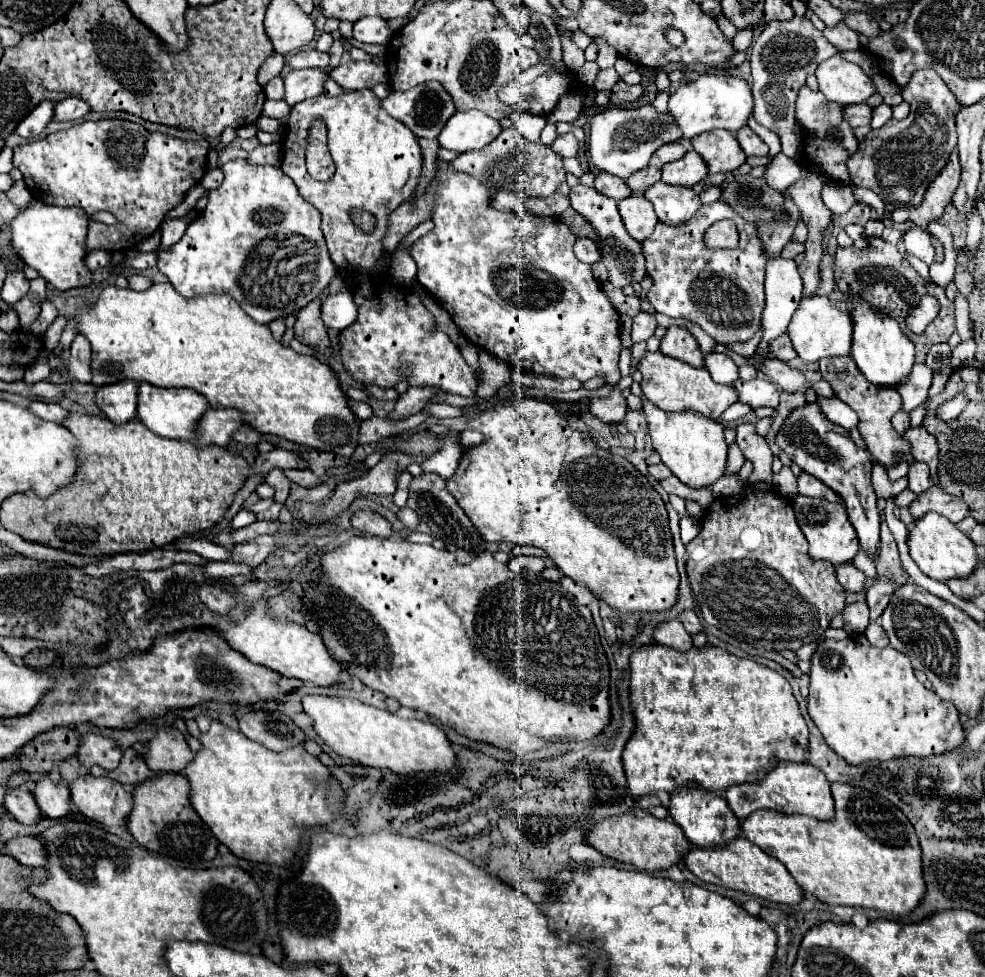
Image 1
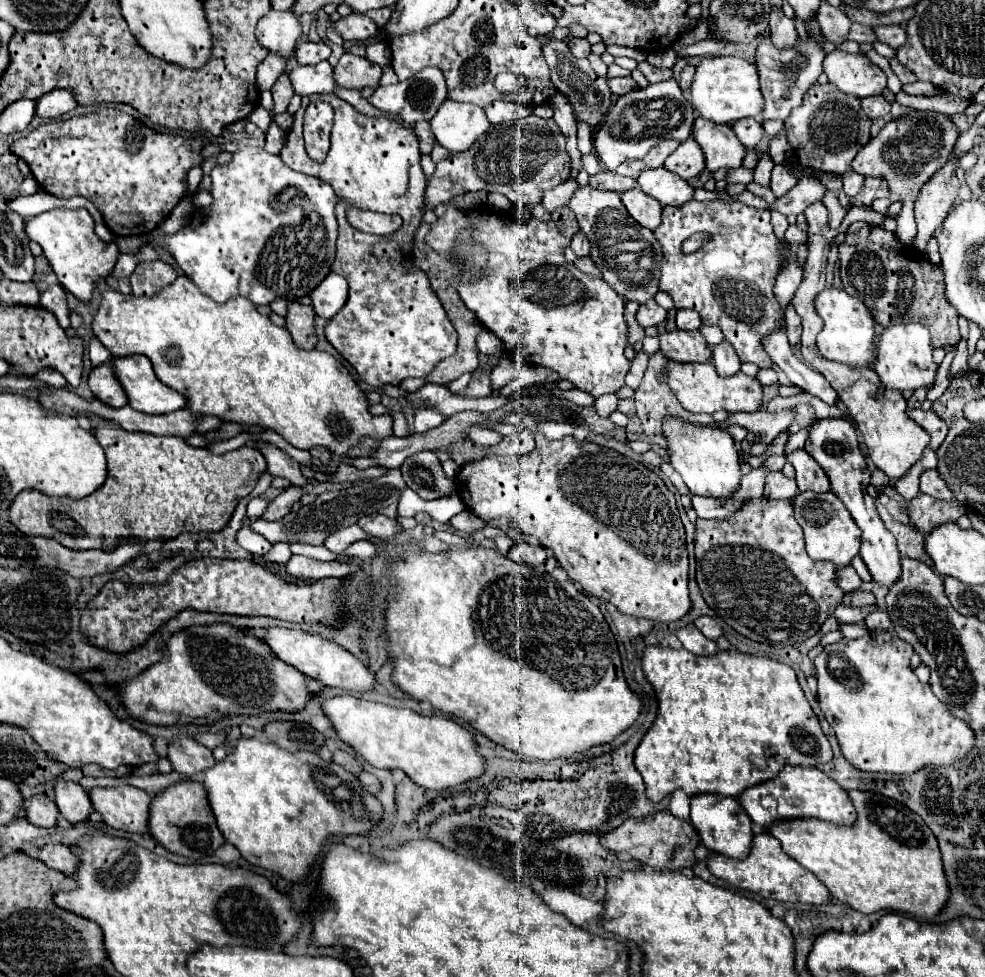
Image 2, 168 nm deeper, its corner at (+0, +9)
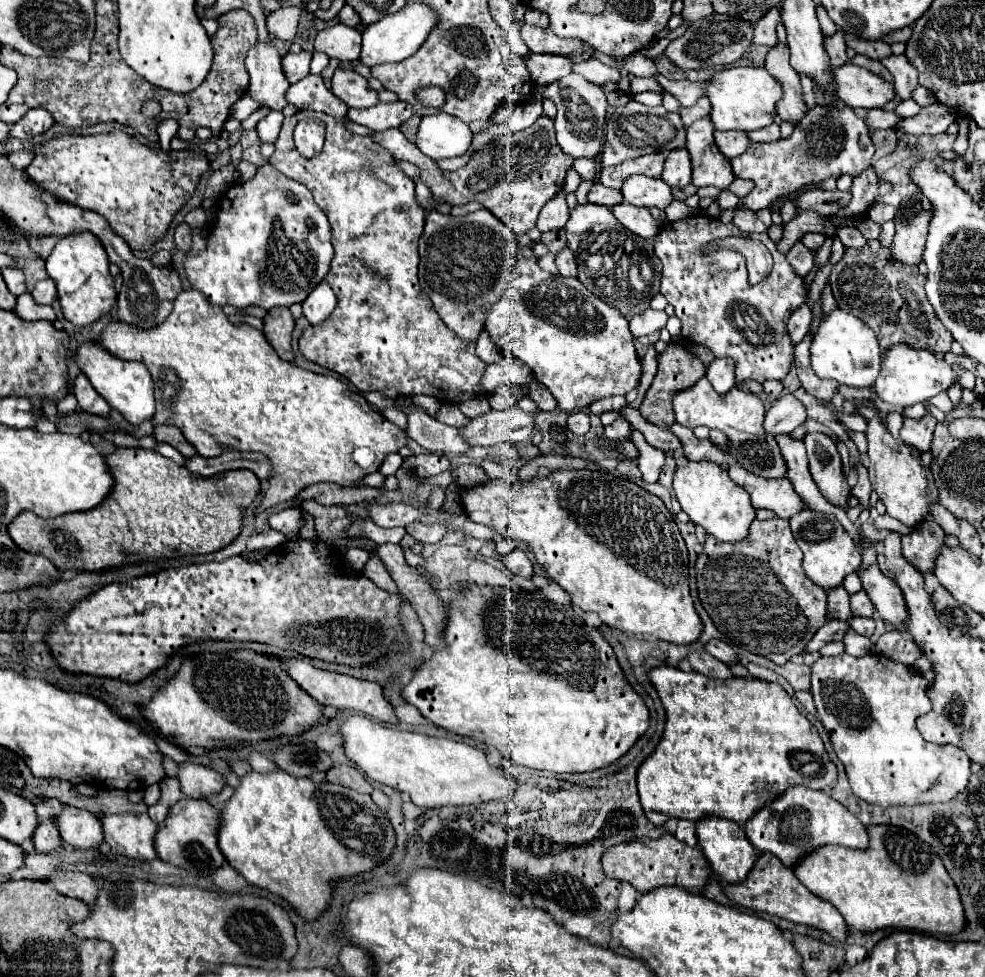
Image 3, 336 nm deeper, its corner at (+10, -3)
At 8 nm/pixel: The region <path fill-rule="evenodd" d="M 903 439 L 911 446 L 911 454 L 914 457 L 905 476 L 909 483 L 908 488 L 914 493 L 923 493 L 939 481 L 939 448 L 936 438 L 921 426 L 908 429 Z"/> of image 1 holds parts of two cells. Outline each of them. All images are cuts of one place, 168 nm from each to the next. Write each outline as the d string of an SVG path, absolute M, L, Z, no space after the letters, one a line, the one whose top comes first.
M924 426L910 428L904 433L903 439L911 446L914 460L924 462L929 467L932 484L939 481L937 469L939 465L939 448L936 438L928 433Z
M912 461L909 463L908 473L905 476L908 481L908 488L914 493L923 493L931 488L931 474L929 474L929 467L924 462Z

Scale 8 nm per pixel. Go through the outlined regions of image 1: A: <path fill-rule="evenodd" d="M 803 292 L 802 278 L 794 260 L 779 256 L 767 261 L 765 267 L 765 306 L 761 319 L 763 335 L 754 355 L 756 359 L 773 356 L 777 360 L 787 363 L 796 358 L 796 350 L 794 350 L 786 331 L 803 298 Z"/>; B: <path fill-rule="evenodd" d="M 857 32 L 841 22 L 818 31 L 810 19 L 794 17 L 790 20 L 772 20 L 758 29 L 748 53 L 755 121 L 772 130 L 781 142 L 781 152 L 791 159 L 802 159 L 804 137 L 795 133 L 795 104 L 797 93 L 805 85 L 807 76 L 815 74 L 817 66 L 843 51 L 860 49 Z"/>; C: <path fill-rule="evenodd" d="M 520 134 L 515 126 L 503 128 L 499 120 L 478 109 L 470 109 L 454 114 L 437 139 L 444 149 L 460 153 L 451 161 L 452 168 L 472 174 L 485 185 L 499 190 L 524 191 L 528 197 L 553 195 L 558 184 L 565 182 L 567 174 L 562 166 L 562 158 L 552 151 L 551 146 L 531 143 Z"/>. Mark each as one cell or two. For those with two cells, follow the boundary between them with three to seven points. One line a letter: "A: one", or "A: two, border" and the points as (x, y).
A: two, border (785, 334), (780, 334), (767, 345), (771, 355)
B: two, border (823, 31), (823, 34), (842, 51)
C: two, border (503, 128), (497, 136), (481, 148), (467, 150), (460, 154)

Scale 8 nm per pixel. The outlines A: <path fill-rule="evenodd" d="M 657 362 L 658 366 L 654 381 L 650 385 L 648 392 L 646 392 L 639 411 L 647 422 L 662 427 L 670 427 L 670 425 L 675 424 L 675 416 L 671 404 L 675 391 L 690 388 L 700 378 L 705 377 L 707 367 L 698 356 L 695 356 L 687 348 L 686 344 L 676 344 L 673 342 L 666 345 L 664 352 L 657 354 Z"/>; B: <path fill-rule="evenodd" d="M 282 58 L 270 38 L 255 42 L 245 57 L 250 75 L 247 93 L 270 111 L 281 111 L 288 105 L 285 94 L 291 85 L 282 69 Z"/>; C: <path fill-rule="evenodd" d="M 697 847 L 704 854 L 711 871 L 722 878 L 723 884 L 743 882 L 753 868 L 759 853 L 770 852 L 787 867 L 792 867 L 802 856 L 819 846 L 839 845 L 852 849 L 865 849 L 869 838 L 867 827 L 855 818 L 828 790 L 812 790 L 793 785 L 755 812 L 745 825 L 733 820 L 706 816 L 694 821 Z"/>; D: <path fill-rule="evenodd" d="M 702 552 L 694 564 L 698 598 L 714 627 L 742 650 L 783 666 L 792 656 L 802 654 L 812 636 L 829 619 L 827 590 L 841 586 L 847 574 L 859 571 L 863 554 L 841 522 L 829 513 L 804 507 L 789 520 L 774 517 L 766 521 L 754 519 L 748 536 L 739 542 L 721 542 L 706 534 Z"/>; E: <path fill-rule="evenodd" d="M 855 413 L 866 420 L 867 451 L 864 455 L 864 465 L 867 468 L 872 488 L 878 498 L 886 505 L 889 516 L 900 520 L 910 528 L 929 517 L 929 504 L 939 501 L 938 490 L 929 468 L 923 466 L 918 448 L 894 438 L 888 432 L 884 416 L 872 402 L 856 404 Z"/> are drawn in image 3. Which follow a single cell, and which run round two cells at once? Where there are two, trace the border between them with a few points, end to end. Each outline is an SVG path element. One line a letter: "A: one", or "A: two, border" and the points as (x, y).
A: one
B: one
C: two, border (743, 825), (742, 830), (746, 838), (759, 852)
D: two, border (789, 520), (788, 524), (793, 539), (802, 553), (803, 572), (826, 591)
E: one

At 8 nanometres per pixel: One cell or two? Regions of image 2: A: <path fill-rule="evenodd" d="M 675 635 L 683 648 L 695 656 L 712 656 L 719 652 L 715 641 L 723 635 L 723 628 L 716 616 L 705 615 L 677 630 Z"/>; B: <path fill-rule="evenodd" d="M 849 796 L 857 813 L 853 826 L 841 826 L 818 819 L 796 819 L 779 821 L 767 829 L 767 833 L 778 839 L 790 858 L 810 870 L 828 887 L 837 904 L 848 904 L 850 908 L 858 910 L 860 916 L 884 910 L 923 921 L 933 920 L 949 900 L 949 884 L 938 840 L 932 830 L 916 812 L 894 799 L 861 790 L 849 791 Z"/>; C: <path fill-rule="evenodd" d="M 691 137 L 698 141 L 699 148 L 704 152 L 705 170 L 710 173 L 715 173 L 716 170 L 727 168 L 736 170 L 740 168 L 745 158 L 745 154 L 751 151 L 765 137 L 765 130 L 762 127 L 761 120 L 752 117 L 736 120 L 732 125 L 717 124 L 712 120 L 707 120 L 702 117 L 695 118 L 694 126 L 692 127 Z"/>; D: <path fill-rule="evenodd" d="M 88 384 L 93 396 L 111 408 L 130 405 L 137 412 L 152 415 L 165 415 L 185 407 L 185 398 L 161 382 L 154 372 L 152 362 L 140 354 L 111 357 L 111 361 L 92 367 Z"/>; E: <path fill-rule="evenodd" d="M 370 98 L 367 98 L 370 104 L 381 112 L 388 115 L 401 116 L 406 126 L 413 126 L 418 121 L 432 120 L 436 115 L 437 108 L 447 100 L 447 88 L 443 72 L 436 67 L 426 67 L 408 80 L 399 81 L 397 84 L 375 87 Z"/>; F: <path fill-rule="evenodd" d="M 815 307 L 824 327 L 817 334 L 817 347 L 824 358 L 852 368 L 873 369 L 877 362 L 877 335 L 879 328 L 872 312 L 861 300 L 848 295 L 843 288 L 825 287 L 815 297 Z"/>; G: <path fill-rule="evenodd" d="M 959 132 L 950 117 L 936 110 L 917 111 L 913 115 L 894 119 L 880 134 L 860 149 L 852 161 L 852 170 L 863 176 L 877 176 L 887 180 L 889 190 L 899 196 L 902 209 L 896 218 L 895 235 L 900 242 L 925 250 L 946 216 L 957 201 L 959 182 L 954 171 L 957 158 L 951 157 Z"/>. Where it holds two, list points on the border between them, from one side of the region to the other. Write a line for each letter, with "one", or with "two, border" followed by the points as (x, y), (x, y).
A: two, border (692, 624), (705, 637), (714, 641)
B: one
C: two, border (731, 125), (731, 130), (747, 149)
D: two, border (110, 362), (112, 371), (126, 396), (128, 404)
E: one
F: one
G: two, border (951, 157), (921, 186), (914, 200), (912, 211), (916, 233), (912, 243)

